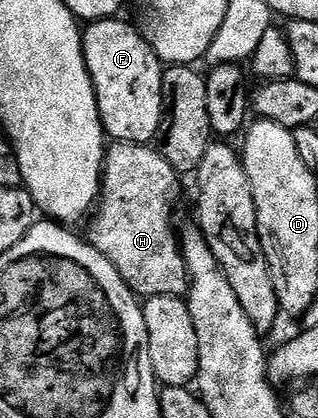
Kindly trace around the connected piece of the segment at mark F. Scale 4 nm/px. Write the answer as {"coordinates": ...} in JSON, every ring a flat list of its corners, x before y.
{"coordinates":[[120,16,103,18,83,27,84,59,98,100,105,135,117,142,148,144,159,135,160,117,164,115,164,70,160,57,152,51,139,29,122,19]]}

